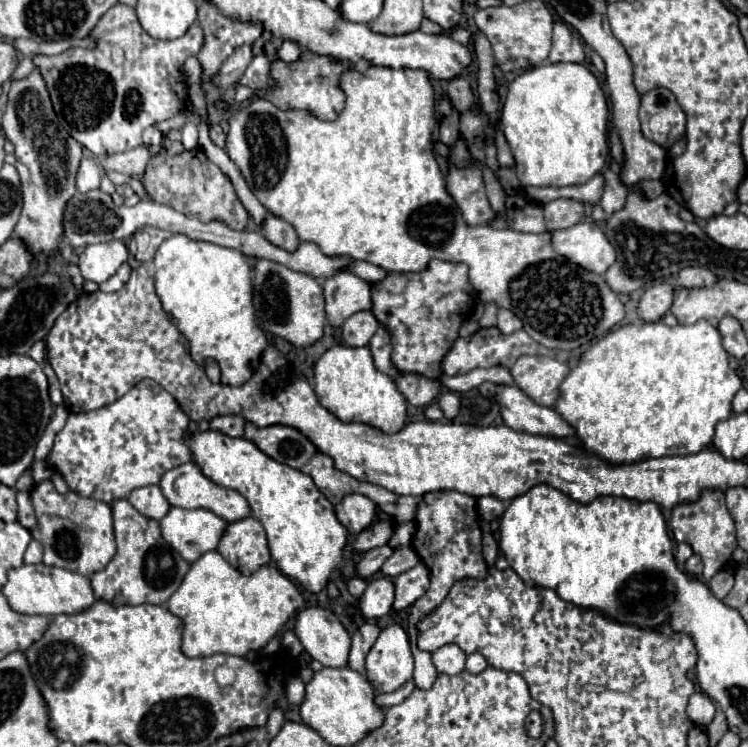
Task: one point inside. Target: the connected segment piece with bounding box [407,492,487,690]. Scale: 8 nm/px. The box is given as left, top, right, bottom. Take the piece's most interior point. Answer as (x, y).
(448, 539)

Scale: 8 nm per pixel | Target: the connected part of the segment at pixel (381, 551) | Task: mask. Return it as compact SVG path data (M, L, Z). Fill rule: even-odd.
M379 546L379 548L373 548L369 552L363 554L363 558L359 560L357 564L357 574L361 578L371 578L375 572L379 572L381 564L393 554L393 548L391 546Z

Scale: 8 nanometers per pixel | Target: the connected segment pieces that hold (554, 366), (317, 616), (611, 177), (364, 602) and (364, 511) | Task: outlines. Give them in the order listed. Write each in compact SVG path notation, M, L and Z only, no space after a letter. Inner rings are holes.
M521 356L511 368L515 384L539 406L555 404L559 384L567 374L569 366L565 362L547 356Z
M309 606L297 614L293 632L313 660L333 668L347 666L351 638L333 612Z
M605 170L603 178L605 178L605 192L599 204L603 206L607 214L613 214L619 208L623 208L625 198L627 198L627 188L619 182L619 176L613 170Z
M379 576L367 584L367 590L359 598L359 614L365 620L381 618L391 610L395 598L395 586L389 578Z
M347 494L343 500L335 506L337 520L353 534L359 534L365 530L373 516L375 516L375 504L363 496L363 494Z

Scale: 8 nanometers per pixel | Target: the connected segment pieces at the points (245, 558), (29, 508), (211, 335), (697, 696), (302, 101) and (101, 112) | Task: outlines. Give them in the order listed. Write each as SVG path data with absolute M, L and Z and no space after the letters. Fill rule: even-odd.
M251 516L227 524L217 552L241 574L253 574L271 562L267 534L261 522Z
M17 492L17 504L19 504L19 522L29 530L35 528L35 514L29 492Z
M183 234L167 238L155 254L155 288L163 310L189 340L195 362L215 358L221 366L221 382L245 384L267 346L263 330L255 324L251 270L235 248L197 242Z
M695 692L689 698L687 716L691 722L695 722L699 726L709 726L715 716L715 710L717 710L715 702L711 698L707 698L707 694L703 694L703 692Z
M303 52L303 56L293 62L273 62L271 76L277 80L273 88L267 90L267 100L271 100L281 110L287 108L303 108L313 112L321 120L333 120L343 110L345 94L339 88L339 74L343 72L343 66L339 62L333 62L329 56L319 56L311 52Z
M115 4L115 6L111 6L111 8L103 14L103 18L97 22L97 26L93 28L91 34L93 34L93 38L95 38L95 48L77 48L77 46L75 46L75 48L65 50L65 52L59 54L59 56L41 56L41 54L39 54L39 56L35 56L33 62L41 68L41 72L43 72L43 76L45 76L45 82L47 82L47 88L49 88L49 94L51 94L51 102L53 102L53 108L55 108L59 120L61 120L61 126L63 126L81 146L85 146L87 150L91 150L95 156L127 152L127 150L131 150L131 148L141 146L141 134L143 134L143 130L145 130L147 126L155 126L155 124L159 124L159 122L163 122L163 120L167 120L167 118L171 118L171 116L175 116L175 114L183 114L183 112L185 112L185 98L187 98L189 90L187 90L187 76L183 74L183 62L185 62L191 54L197 54L197 52L201 50L201 46L203 46L203 30L201 30L199 22L195 22L195 24L187 30L187 34L181 36L181 38L177 38L177 40L157 40L157 38L151 38L151 36L141 28L141 24L139 24L139 20L137 20L137 14L135 14L135 8L125 6L125 4Z

